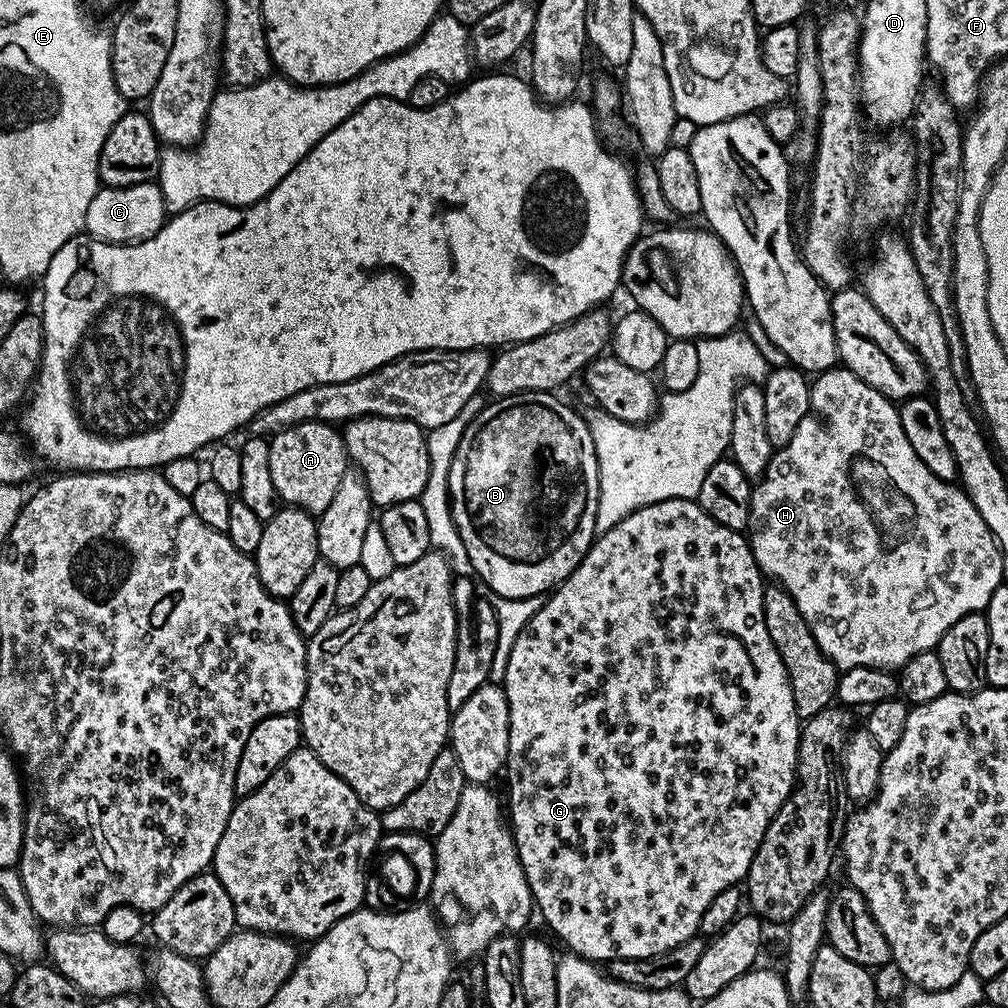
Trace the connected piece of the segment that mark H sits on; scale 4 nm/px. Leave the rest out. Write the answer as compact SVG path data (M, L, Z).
M837 366L819 373L811 381L811 411L824 419L824 424L803 422L794 430L793 437L786 445L773 451L764 475L755 481L750 498L750 514L746 539L752 546L756 565L765 577L773 576L775 583L790 594L790 598L798 606L810 634L814 634L814 642L822 650L822 654L836 665L837 669L845 668L882 668L899 670L914 654L933 651L940 639L959 619L975 612L983 613L988 607L994 590L1002 586L1000 580L1006 576L1002 566L1002 554L996 539L990 534L986 522L982 522L982 514L974 510L974 502L964 493L964 489L955 483L939 480L926 466L922 466L922 458L914 454L914 446L906 438L906 430L902 430L902 422L897 405L888 397L874 390L862 378L858 378L849 368Z

